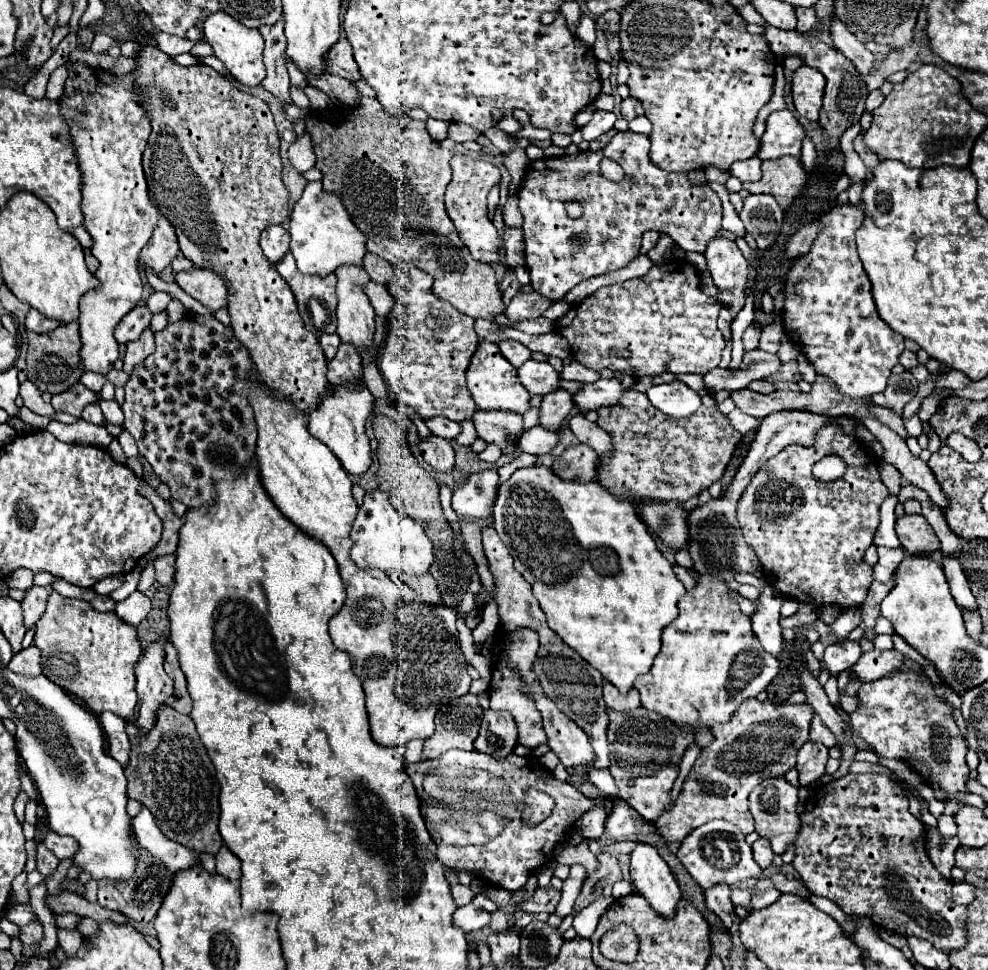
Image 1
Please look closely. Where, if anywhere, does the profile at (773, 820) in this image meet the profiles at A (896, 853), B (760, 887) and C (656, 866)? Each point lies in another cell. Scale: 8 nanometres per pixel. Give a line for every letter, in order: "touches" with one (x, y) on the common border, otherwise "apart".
A: touches (799, 828)
B: apart
C: apart

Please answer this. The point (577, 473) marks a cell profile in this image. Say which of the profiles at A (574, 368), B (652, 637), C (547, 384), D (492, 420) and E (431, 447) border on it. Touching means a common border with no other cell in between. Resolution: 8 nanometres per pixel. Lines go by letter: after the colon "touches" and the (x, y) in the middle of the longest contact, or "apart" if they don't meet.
A: apart
B: touches (570, 480)
C: apart
D: apart
E: apart

